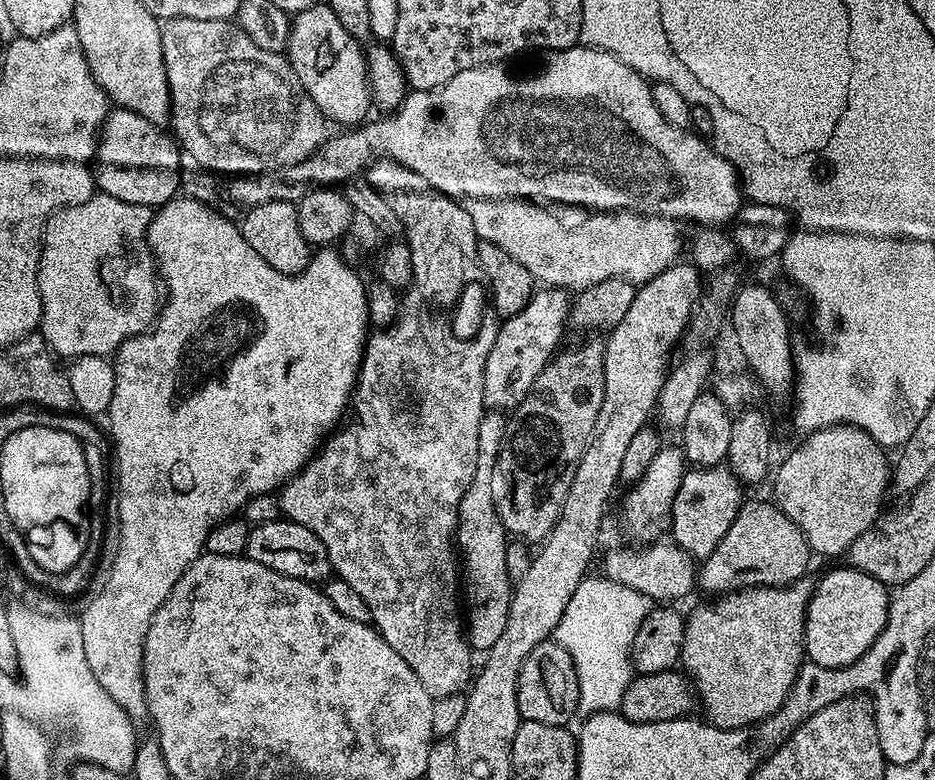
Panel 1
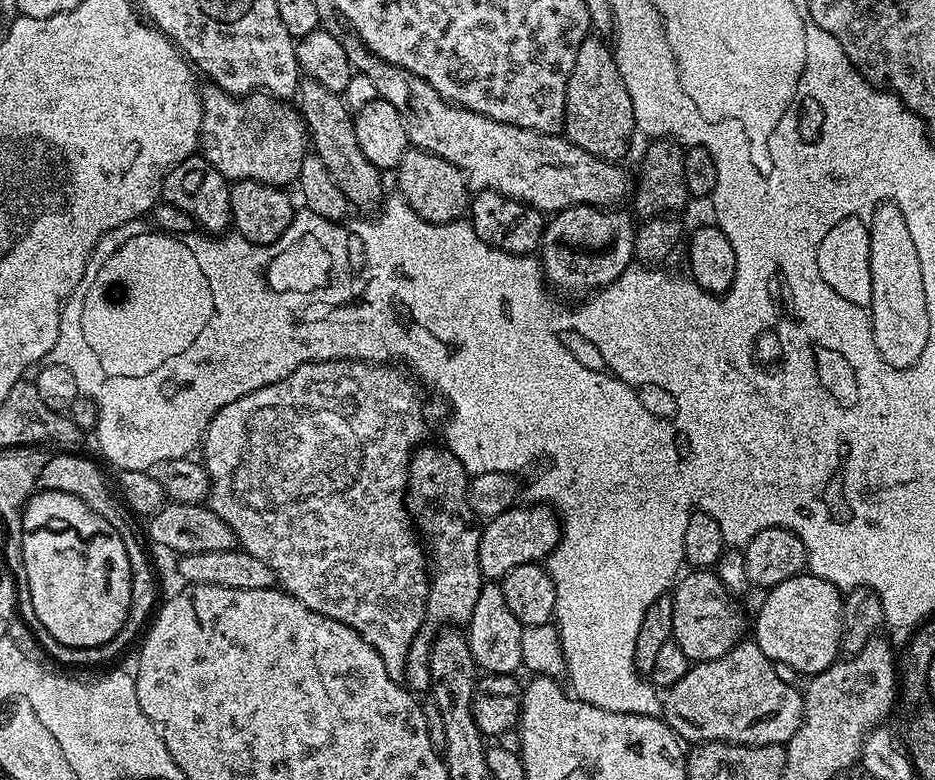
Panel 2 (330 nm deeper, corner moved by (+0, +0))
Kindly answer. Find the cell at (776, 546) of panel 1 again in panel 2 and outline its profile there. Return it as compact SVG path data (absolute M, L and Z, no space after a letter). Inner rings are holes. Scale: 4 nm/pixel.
M692 570L687 574L689 576L679 577L671 593L674 606L672 639L690 662L701 664L707 660L722 658L734 645L741 643L744 616L736 609L736 604L732 601L735 599L722 586L715 571Z

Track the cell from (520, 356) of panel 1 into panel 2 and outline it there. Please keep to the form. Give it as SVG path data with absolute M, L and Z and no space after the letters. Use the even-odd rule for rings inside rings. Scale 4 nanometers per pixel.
M579 204L562 209L547 221L538 259L544 266L545 281L557 293L595 293L618 279L633 263L632 243L636 237L636 224L631 215L628 217L620 210L616 206Z

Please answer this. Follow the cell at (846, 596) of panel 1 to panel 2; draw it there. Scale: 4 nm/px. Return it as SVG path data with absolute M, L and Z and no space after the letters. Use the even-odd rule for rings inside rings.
M811 574L792 576L786 582L767 589L764 601L756 612L754 642L777 665L785 664L811 678L835 664L841 655L842 610L841 589Z

